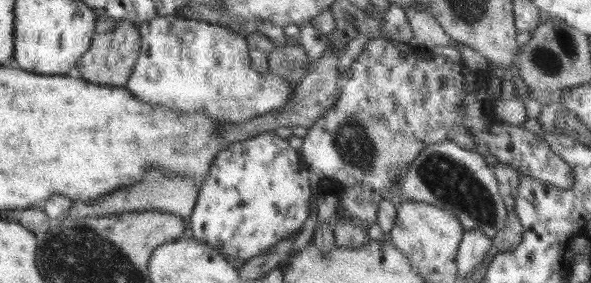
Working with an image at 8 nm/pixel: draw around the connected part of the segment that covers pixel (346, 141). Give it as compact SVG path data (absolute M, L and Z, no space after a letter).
M385 39L370 40L361 55L353 62L350 79L344 84L337 102L309 128L307 135L298 142L303 162L307 165L311 179L311 188L319 188L337 182L345 187L354 187L357 183L368 184L376 193L388 188L395 179L401 178L409 164L423 148L437 142L455 142L463 150L475 154L493 155L498 163L513 167L521 175L542 180L560 189L568 189L575 181L572 168L555 155L549 145L540 136L522 129L521 125L502 122L493 112L485 112L485 104L491 104L488 93L491 77L490 70L472 72L471 68L443 59L431 52L428 56L417 56L409 51L407 57L400 57L400 51L393 42Z

